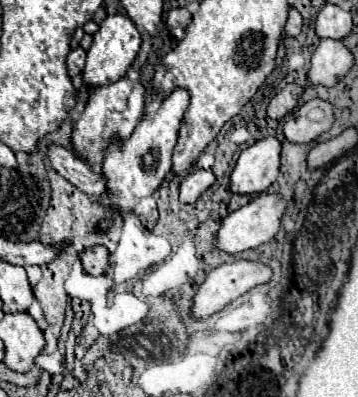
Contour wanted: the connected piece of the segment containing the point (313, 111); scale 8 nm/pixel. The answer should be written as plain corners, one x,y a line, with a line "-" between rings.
315,98
299,106
283,126
283,134
293,144
309,144
333,124
333,110
331,104

